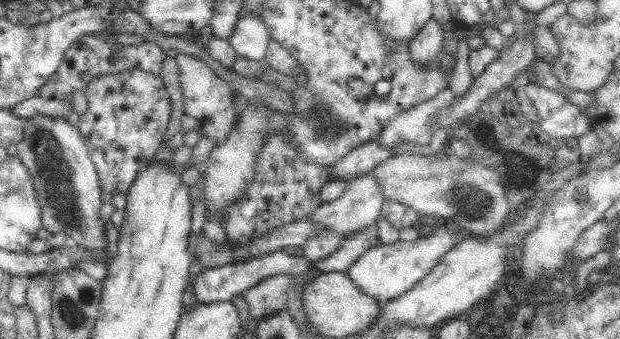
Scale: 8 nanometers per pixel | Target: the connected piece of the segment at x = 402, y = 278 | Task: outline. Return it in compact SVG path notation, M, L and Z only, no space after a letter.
M440 227L429 238L419 238L414 242L397 240L392 244L381 243L381 245L377 245L377 247L363 253L357 261L345 271L347 279L351 280L352 287L359 290L363 296L371 297L371 300L375 300L375 302L379 304L389 301L389 299L405 293L407 289L411 289L411 286L415 285L415 282L419 281L420 277L423 277L423 275L427 274L428 271L436 265L439 257L445 251L448 251L457 241L461 240L461 238L456 240L454 235L455 233L453 233L453 231L447 230L446 227Z

